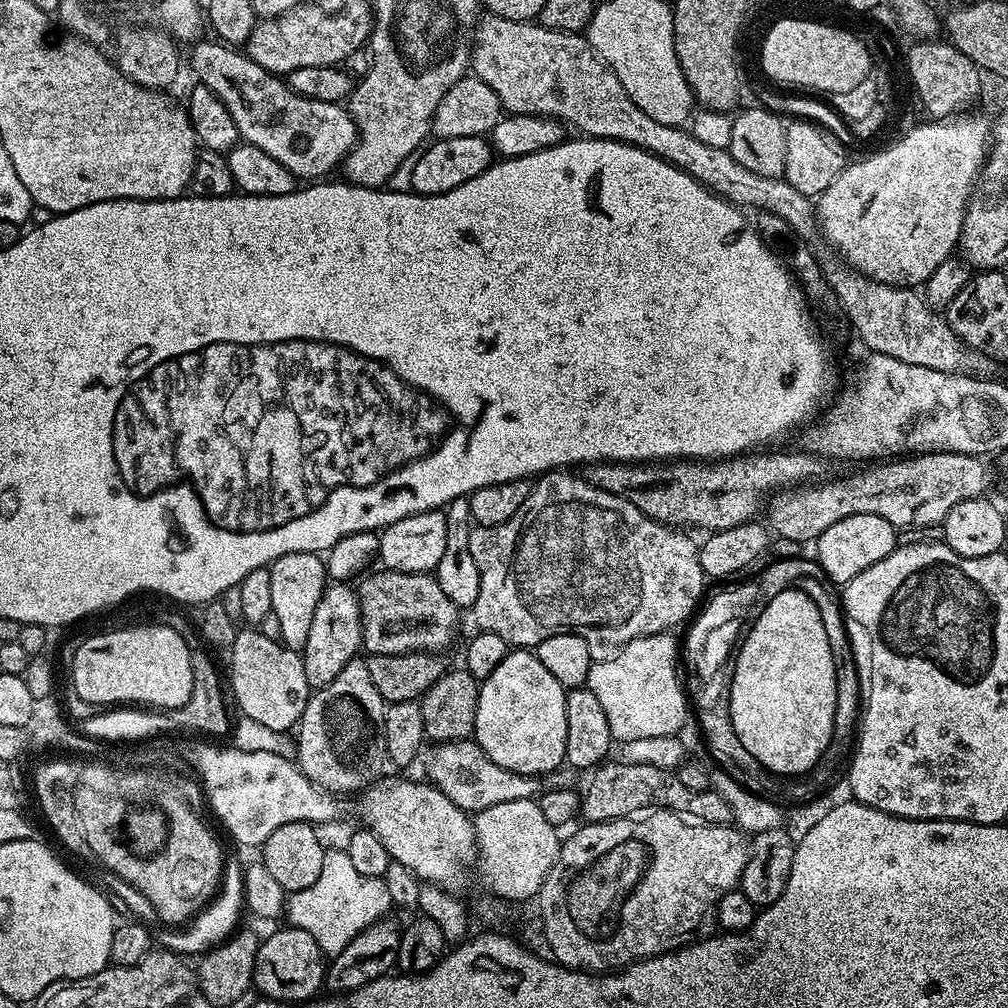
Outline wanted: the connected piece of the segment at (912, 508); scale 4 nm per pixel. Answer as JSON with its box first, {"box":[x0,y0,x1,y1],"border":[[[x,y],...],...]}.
{"box":[767,452,994,542],"border":[[[926,452],[908,458],[892,458],[889,464],[880,464],[841,480],[828,478],[807,486],[783,489],[767,501],[767,527],[788,540],[815,542],[834,522],[842,522],[842,518],[850,518],[850,514],[878,514],[878,518],[886,518],[897,530],[938,524],[958,502],[983,497],[992,484],[992,476],[994,480],[993,465],[991,468],[984,461],[987,459],[979,455]]]}

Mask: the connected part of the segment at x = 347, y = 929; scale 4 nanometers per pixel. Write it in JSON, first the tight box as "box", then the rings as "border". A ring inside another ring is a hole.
{"box":[286,847,393,957],"border":[[[343,847],[336,848],[327,853],[322,862],[322,874],[318,874],[314,886],[306,886],[306,890],[291,893],[286,900],[286,916],[291,927],[306,930],[314,942],[324,951],[325,957],[337,956],[346,945],[352,941],[362,930],[366,930],[377,920],[385,919],[389,915],[388,908],[393,907],[390,890],[386,890],[386,882],[382,878],[366,878],[351,864],[347,851]]]}

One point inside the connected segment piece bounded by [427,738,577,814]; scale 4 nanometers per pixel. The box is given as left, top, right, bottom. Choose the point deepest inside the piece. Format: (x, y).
(461, 769)

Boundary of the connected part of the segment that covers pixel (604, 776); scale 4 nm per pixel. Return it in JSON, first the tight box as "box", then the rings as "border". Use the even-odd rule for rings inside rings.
{"box":[579,762,734,824],"border":[[[605,762],[599,765],[591,776],[588,793],[583,793],[579,811],[579,815],[585,816],[583,819],[589,824],[600,824],[603,820],[622,820],[648,809],[678,812],[702,824],[732,824],[734,820],[732,807],[728,805],[726,798],[722,798],[722,794],[711,790],[690,790],[682,786],[675,771],[658,770],[658,766],[630,766],[619,762]]]}

